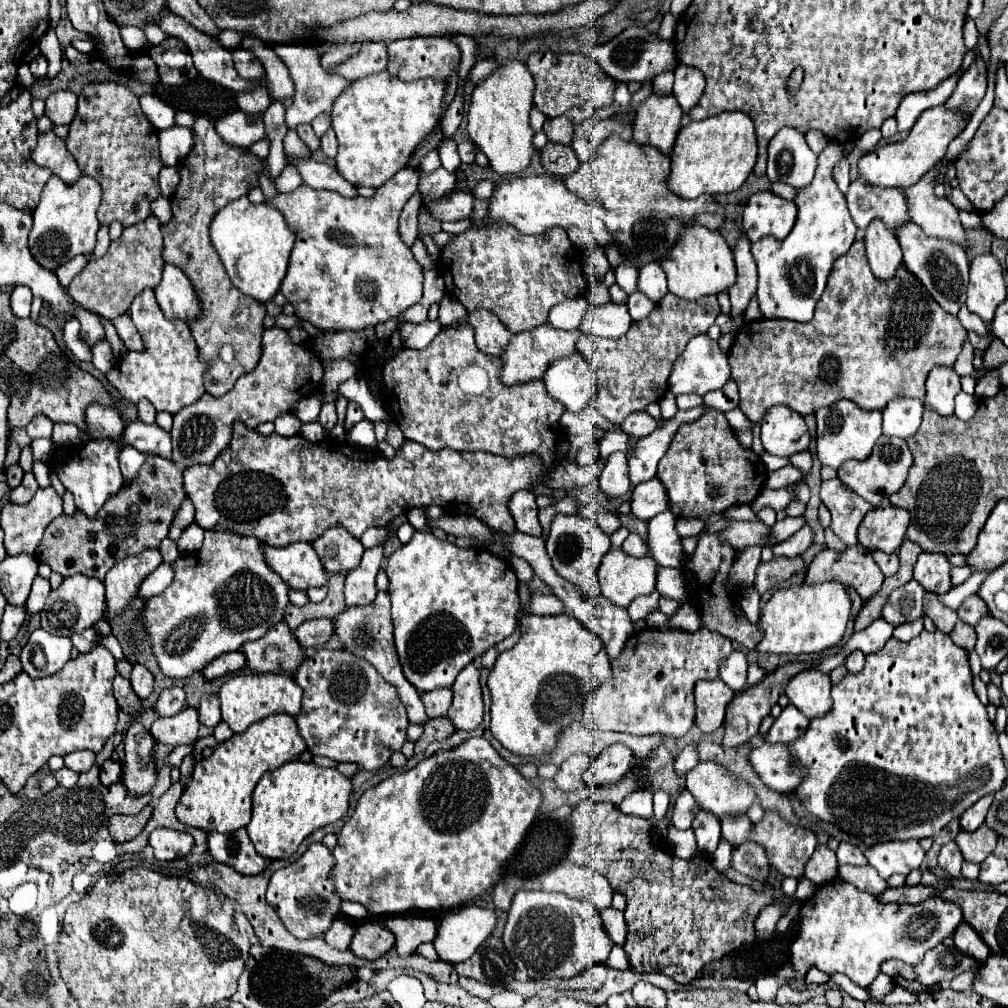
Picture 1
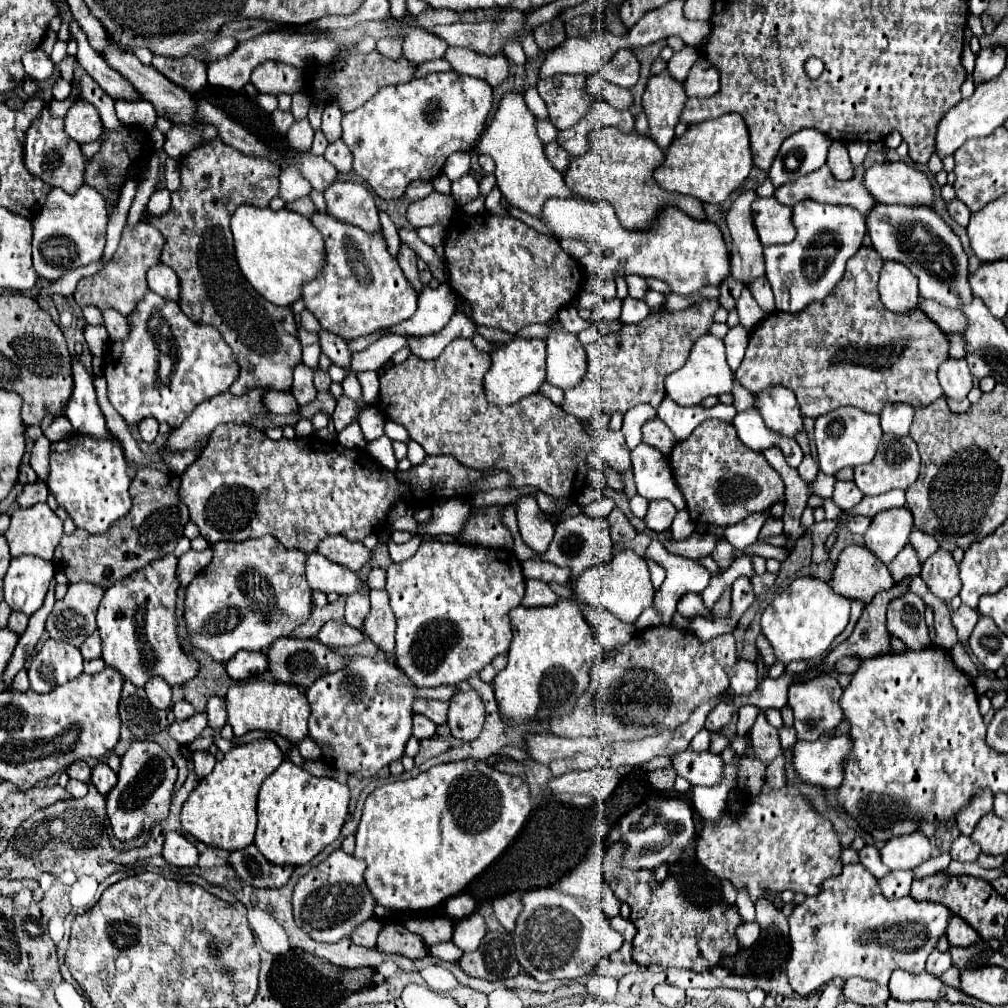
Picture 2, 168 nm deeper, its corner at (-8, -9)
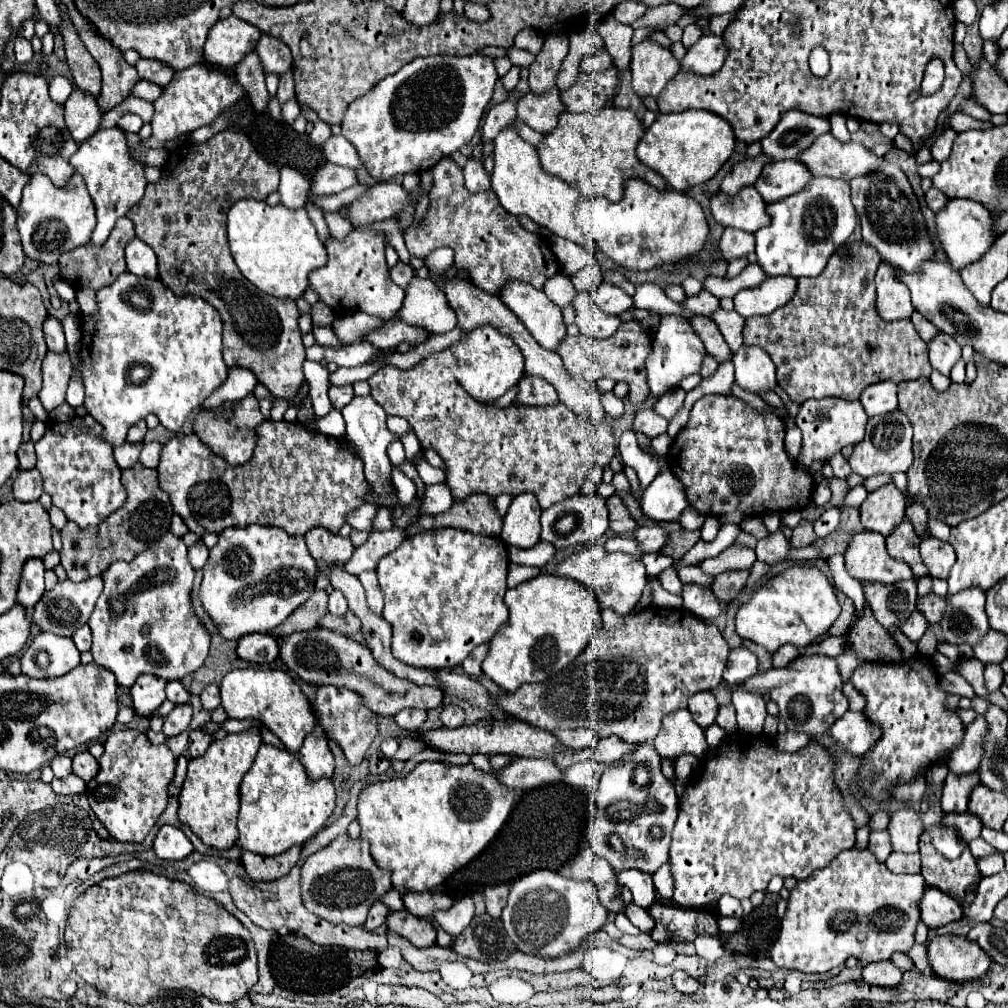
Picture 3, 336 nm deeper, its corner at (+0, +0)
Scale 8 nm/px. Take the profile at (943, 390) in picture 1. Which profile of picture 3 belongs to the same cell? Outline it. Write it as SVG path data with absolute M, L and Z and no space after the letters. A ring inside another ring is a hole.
M941 333L929 343L929 359L935 371L949 377L953 365L961 359L961 347L953 337L947 337L945 333Z

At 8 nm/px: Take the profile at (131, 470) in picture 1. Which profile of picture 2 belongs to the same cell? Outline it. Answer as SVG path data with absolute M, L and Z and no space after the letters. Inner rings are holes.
M73 356L73 378L75 388L71 394L71 402L67 406L67 420L71 422L73 430L79 434L91 434L91 436L111 436L105 428L105 416L97 404L93 378L83 368L83 364Z

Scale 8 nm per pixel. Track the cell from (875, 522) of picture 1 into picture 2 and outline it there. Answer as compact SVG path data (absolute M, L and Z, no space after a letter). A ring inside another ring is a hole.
M905 506L883 510L871 520L871 526L863 534L865 546L877 554L881 562L889 564L905 548L905 544L909 544L911 528L913 518Z

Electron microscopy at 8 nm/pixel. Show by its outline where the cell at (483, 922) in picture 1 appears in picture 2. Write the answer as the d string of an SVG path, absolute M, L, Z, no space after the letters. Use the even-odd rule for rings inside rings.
M473 912L471 916L455 922L455 932L453 932L453 942L463 950L463 952L473 952L479 948L483 936L487 932L485 920L479 912Z

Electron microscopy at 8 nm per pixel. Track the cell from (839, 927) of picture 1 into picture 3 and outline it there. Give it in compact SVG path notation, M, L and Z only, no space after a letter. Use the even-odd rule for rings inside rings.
M849 849L839 853L823 871L799 881L791 891L787 913L781 921L781 933L771 949L777 967L801 973L825 973L843 967L847 957L855 957L861 965L887 961L893 953L907 953L915 943L915 927L921 921L921 897L927 885L921 875L895 875L877 863L867 849Z

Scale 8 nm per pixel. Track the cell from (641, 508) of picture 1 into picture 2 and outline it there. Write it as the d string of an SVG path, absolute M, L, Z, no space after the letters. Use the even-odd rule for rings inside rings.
M655 500L655 502L649 502L645 524L653 532L665 532L671 528L675 514L677 510L669 500Z

